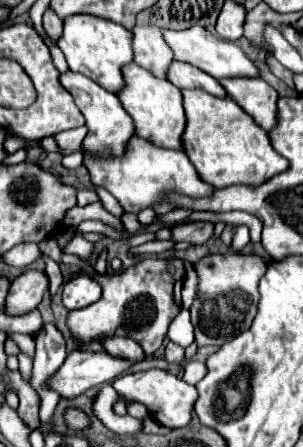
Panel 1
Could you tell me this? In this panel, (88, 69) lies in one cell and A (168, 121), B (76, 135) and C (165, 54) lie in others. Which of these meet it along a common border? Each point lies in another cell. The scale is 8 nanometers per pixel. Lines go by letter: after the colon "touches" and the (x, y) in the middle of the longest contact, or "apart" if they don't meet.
A: touches (123, 77)
B: apart
C: touches (131, 45)

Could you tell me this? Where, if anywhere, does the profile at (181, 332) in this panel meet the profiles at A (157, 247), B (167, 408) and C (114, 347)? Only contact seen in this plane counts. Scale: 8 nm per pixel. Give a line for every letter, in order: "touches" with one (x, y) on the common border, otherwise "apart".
A: apart
B: apart
C: apart

